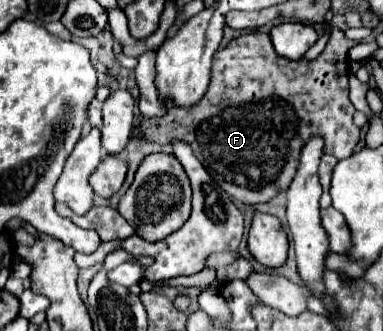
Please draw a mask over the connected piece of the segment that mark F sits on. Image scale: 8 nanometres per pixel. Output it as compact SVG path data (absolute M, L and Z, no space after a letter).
M332 29L330 31L330 39L328 39L328 45L326 49L320 53L320 57L316 57L314 61L306 61L306 59L300 59L300 61L290 61L290 59L284 59L280 57L274 47L272 47L272 41L270 41L270 35L264 33L264 31L250 31L250 33L244 33L236 39L232 39L224 49L216 51L214 53L214 61L212 61L212 77L210 77L210 85L208 85L208 91L204 93L202 101L198 101L196 105L192 107L178 107L178 105L172 105L170 101L170 109L166 113L166 117L162 119L146 119L142 123L142 127L138 127L134 131L134 135L144 135L148 141L156 141L156 143L170 143L172 139L182 139L182 141L188 141L190 147L194 149L194 155L202 161L202 165L206 167L206 171L216 179L216 183L236 201L244 203L244 205L260 205L260 203L268 203L270 199L274 199L278 193L286 191L294 173L296 173L296 167L298 167L298 159L300 159L300 149L302 145L308 141L308 137L312 135L322 135L324 137L324 153L328 155L334 155L338 161L350 157L354 153L354 147L358 145L358 127L352 123L352 115L354 115L354 105L348 97L348 49L354 47L356 41L348 41L344 37L344 33L340 29Z

